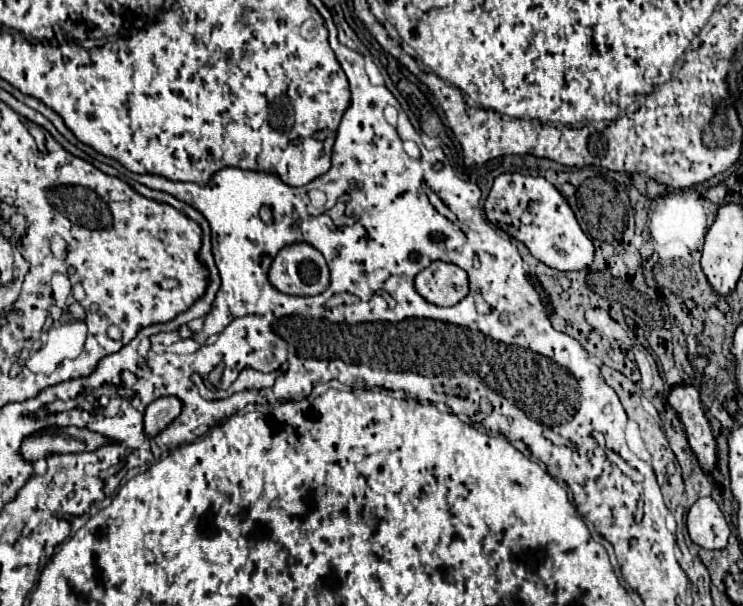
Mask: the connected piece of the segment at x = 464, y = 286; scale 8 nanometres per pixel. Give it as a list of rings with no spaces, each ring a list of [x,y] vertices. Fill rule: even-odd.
[[[433,262],[415,276],[417,292],[435,306],[455,306],[469,292],[465,270],[447,262]]]

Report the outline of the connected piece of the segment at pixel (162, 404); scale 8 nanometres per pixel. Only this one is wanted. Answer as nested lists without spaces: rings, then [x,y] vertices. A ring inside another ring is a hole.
[[[163,396],[151,402],[143,416],[143,432],[147,438],[161,434],[181,414],[181,400],[177,396]]]

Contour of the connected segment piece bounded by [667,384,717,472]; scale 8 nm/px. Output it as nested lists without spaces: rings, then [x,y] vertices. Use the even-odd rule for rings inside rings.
[[[685,384],[675,386],[667,400],[685,426],[689,446],[695,452],[699,466],[705,472],[713,472],[717,466],[717,440],[711,432],[711,426],[705,418],[703,408],[701,408],[697,388],[685,386]]]

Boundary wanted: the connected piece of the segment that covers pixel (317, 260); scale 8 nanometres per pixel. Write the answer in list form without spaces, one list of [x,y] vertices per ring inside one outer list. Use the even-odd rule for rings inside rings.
[[[291,244],[273,258],[269,282],[283,294],[315,296],[329,288],[329,268],[313,246]]]

